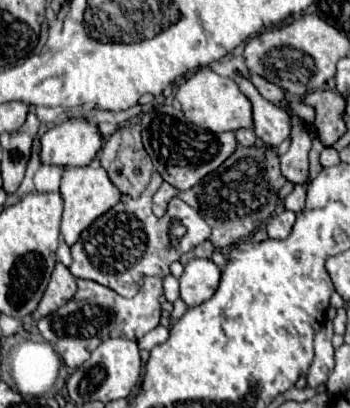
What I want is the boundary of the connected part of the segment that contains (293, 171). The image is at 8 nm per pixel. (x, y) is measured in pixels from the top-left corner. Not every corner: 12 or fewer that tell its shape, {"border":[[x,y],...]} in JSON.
{"border":[[293,116],[291,148],[281,172],[293,184],[309,184],[311,138]]}

